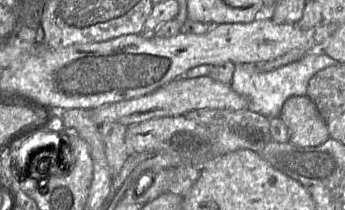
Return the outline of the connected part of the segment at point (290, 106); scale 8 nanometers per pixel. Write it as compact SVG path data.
M306 96L289 97L280 117L289 131L289 142L300 147L315 147L329 138L327 125L315 104Z

